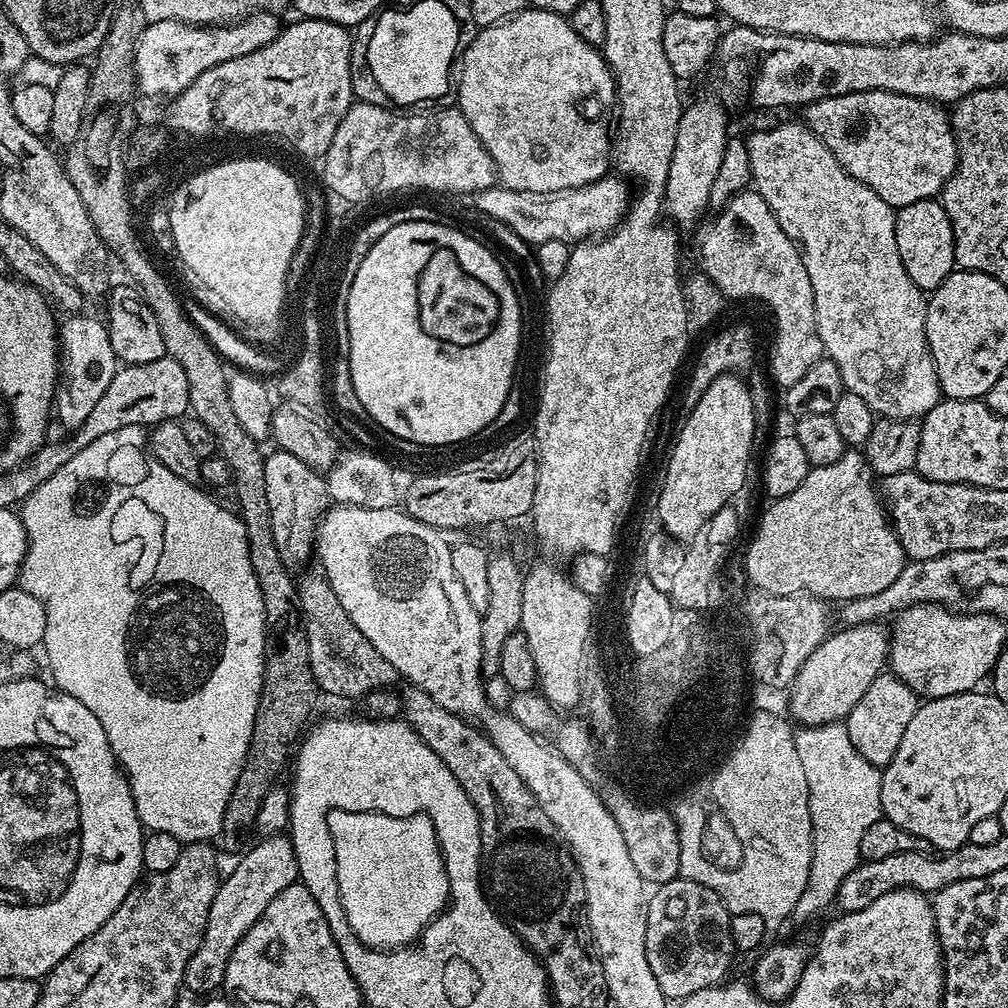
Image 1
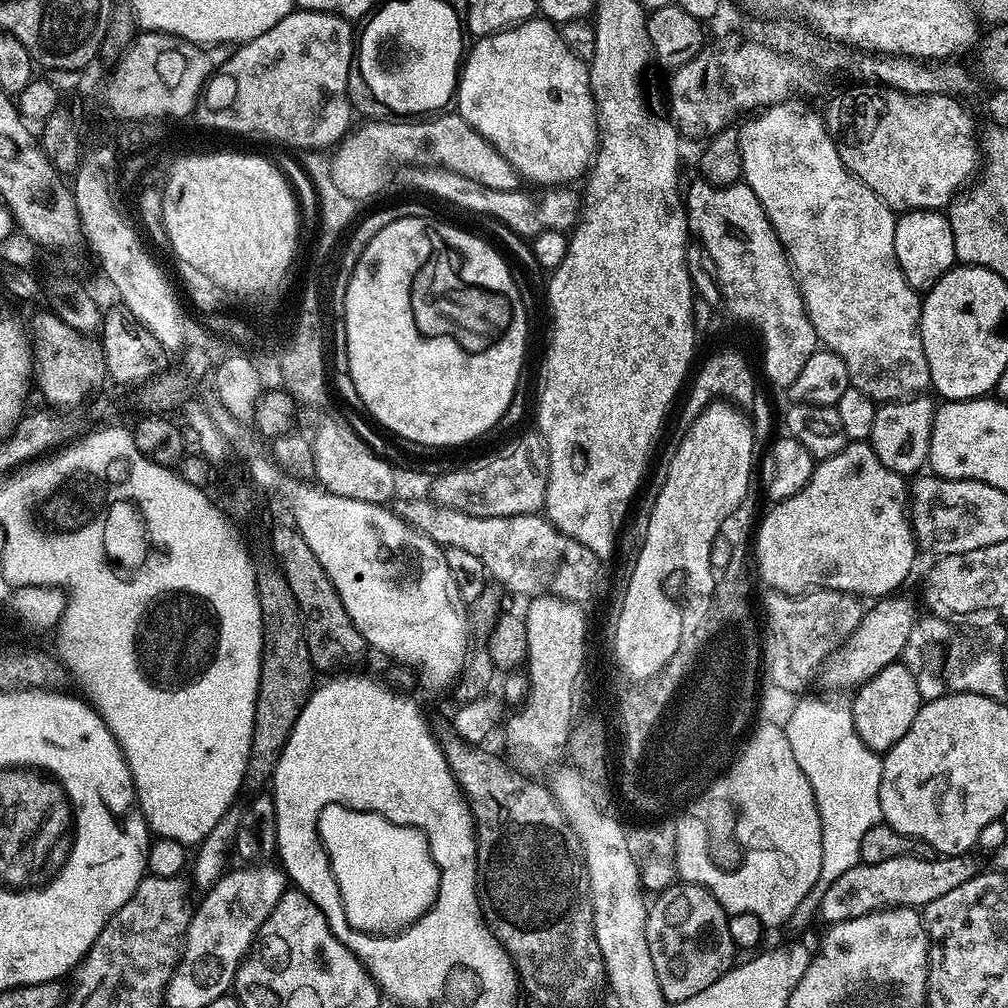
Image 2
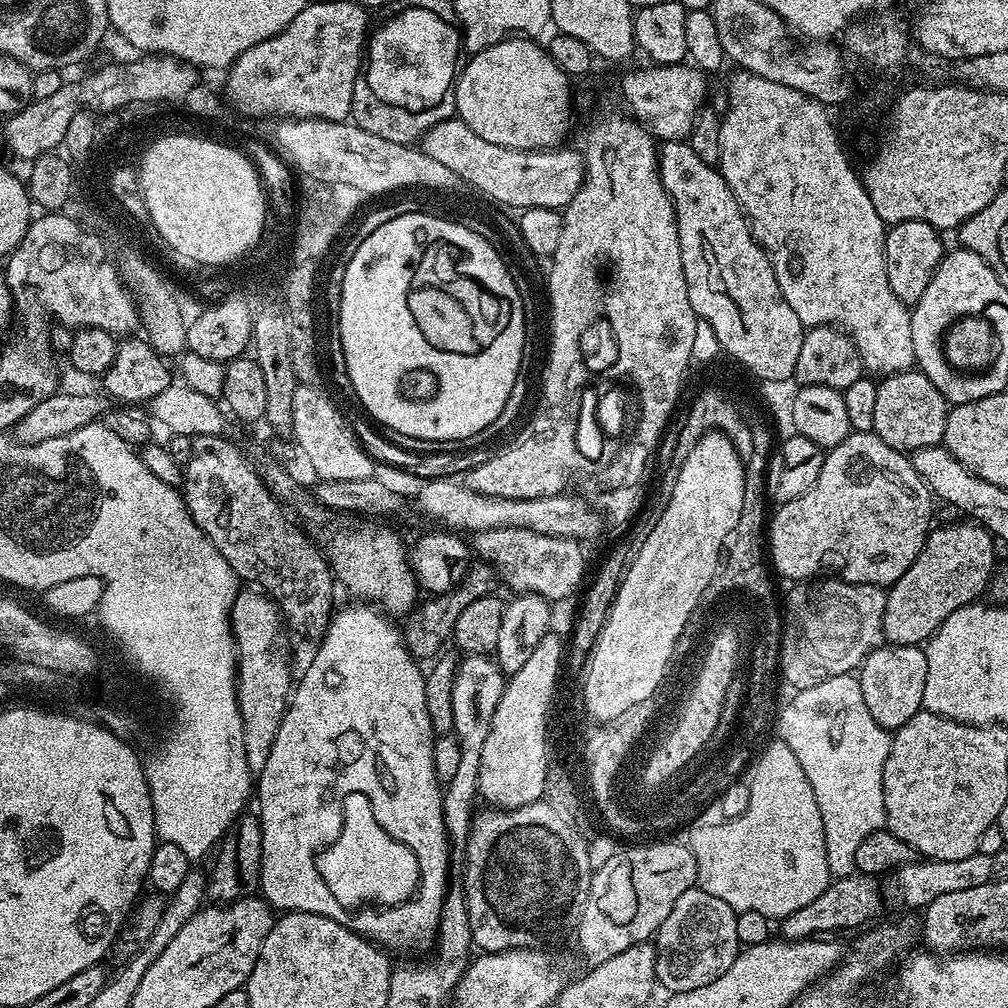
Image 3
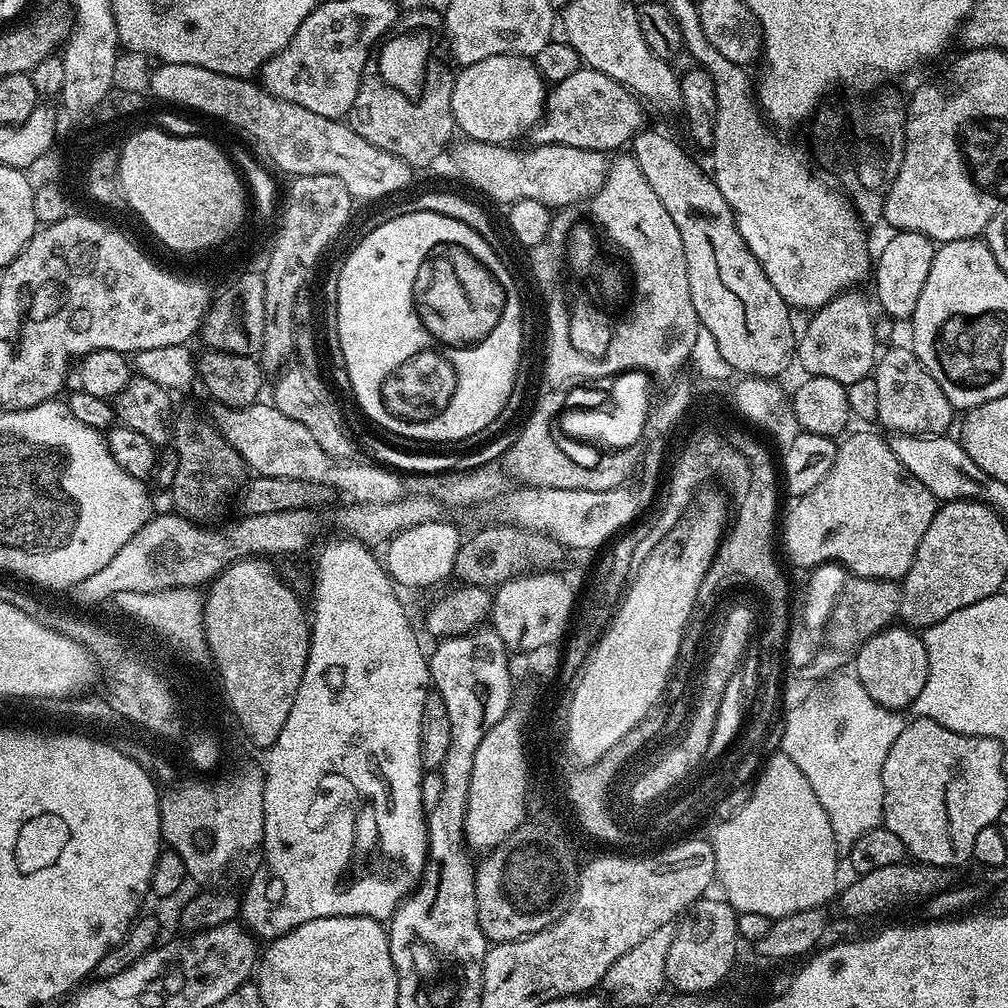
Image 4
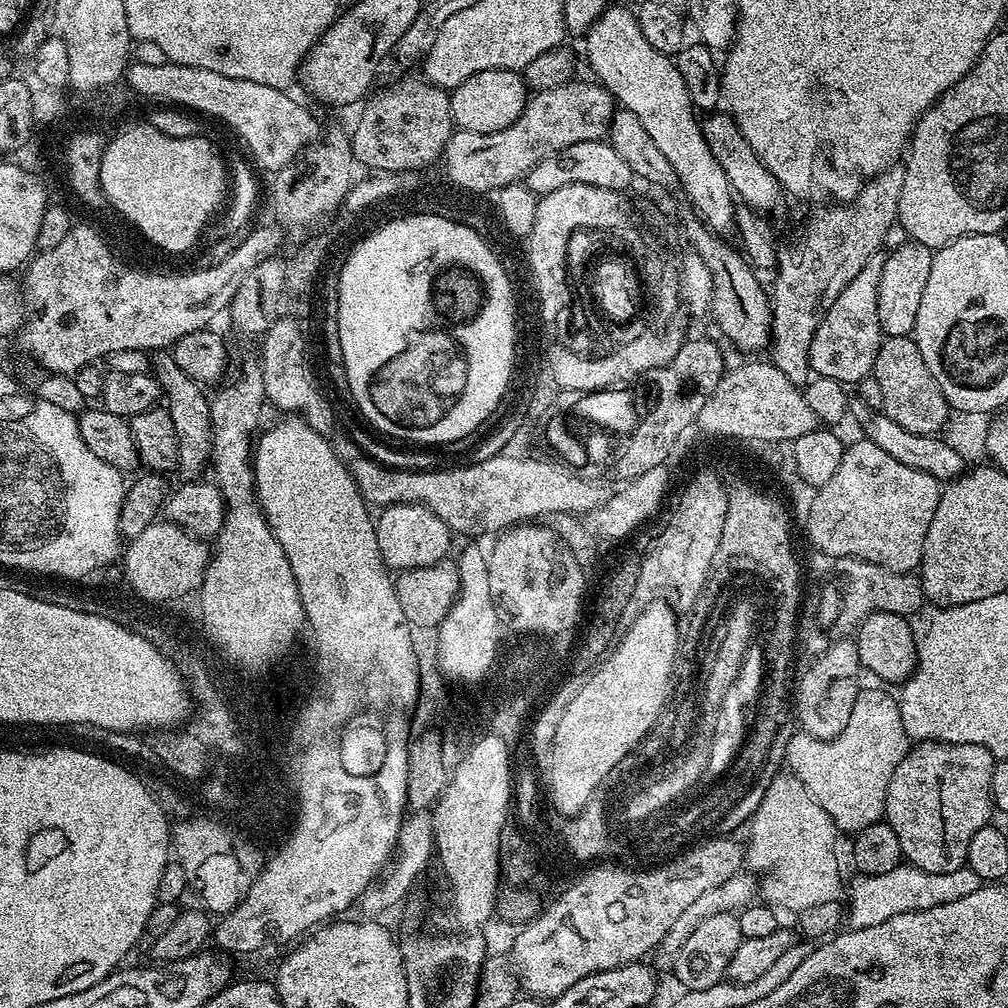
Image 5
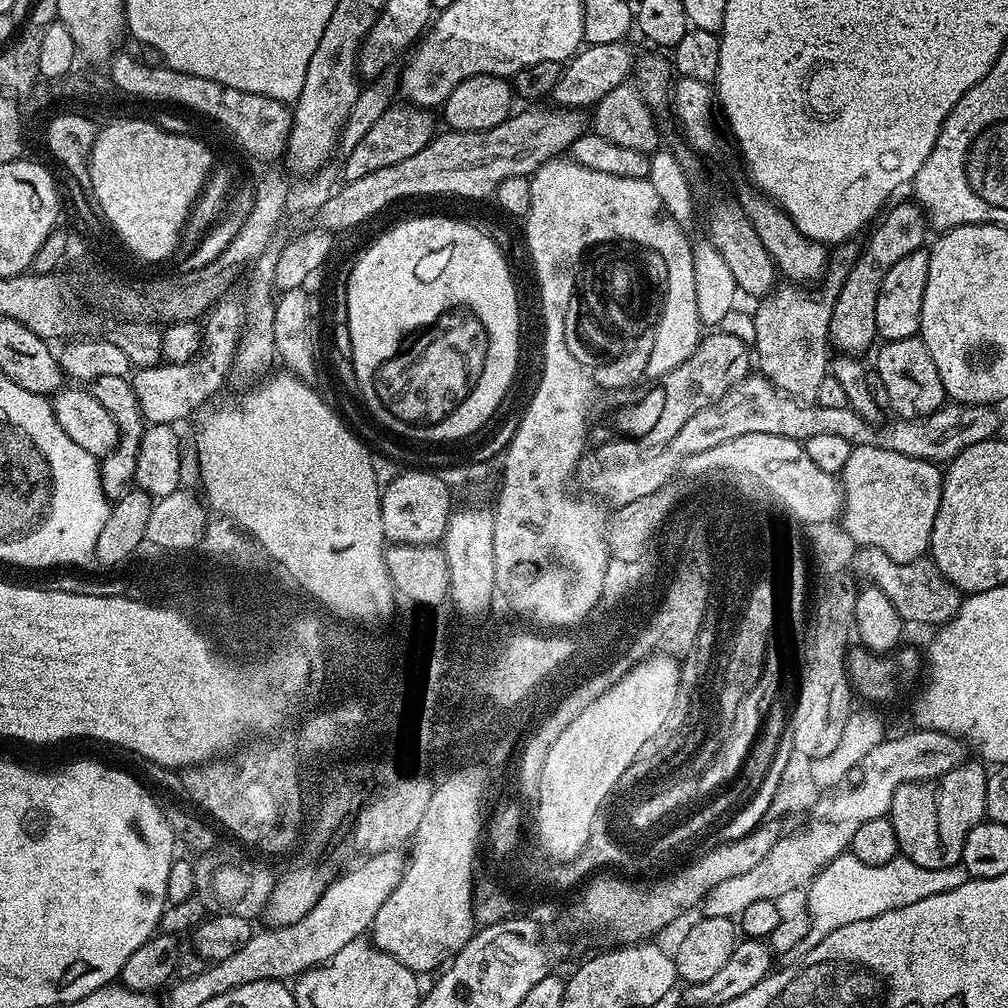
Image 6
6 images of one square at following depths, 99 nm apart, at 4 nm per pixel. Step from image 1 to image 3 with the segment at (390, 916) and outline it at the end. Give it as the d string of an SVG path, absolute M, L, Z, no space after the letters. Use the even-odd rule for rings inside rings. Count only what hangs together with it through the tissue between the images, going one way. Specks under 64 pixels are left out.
M351 792L341 804L342 830L332 844L319 851L316 858L316 869L334 898L349 910L370 905L391 906L411 898L420 880L416 855L405 844L386 834L372 803L364 794Z

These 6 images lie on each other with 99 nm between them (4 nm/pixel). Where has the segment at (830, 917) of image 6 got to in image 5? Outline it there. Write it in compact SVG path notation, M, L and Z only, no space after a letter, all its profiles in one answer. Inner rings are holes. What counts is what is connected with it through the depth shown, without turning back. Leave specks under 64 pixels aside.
M907 862L890 870L890 874L857 875L855 879L846 888L846 924L851 930L866 930L866 926L878 926L881 922L886 922L886 918L894 918L894 914L921 912L934 906L942 906L946 902L958 902L958 898L966 898L966 894L974 894L974 890L982 887L978 874L974 874L974 870L966 866L950 870L946 874L930 874L921 868L913 868Z

